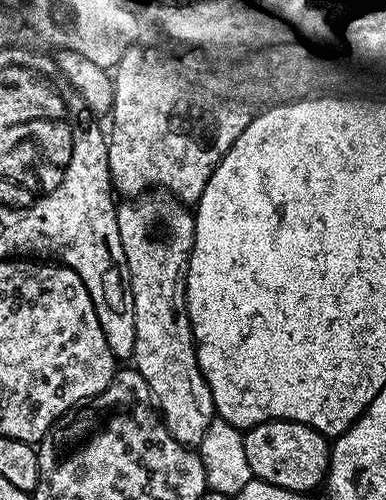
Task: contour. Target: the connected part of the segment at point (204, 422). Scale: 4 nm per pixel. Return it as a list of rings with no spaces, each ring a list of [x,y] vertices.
[[[144,197],[139,201],[126,201],[116,209],[116,220],[118,221],[118,233],[122,237],[122,249],[126,253],[126,261],[130,269],[130,289],[134,293],[134,353],[131,362],[134,364],[134,370],[140,374],[146,381],[146,385],[150,389],[153,400],[167,425],[169,433],[180,442],[184,447],[193,449],[199,448],[202,436],[206,434],[206,429],[210,429],[212,420],[217,418],[216,406],[214,405],[214,397],[210,393],[210,385],[206,381],[206,377],[202,377],[202,369],[198,365],[198,357],[196,356],[196,342],[192,336],[192,326],[190,325],[190,317],[188,316],[188,302],[186,301],[186,281],[188,280],[188,266],[190,265],[190,257],[194,249],[194,237],[196,236],[196,221],[191,210],[182,206],[177,200],[171,197],[160,197],[164,199],[148,199],[152,197]]]

